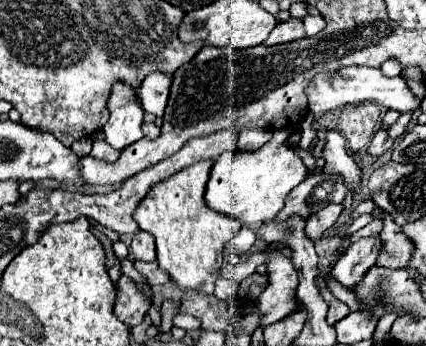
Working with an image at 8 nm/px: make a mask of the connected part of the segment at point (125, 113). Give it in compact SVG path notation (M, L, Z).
M117 83L109 99L109 109L111 109L111 117L103 125L103 133L105 133L105 141L113 149L121 151L143 137L141 131L143 107L141 103L135 101L133 89Z

